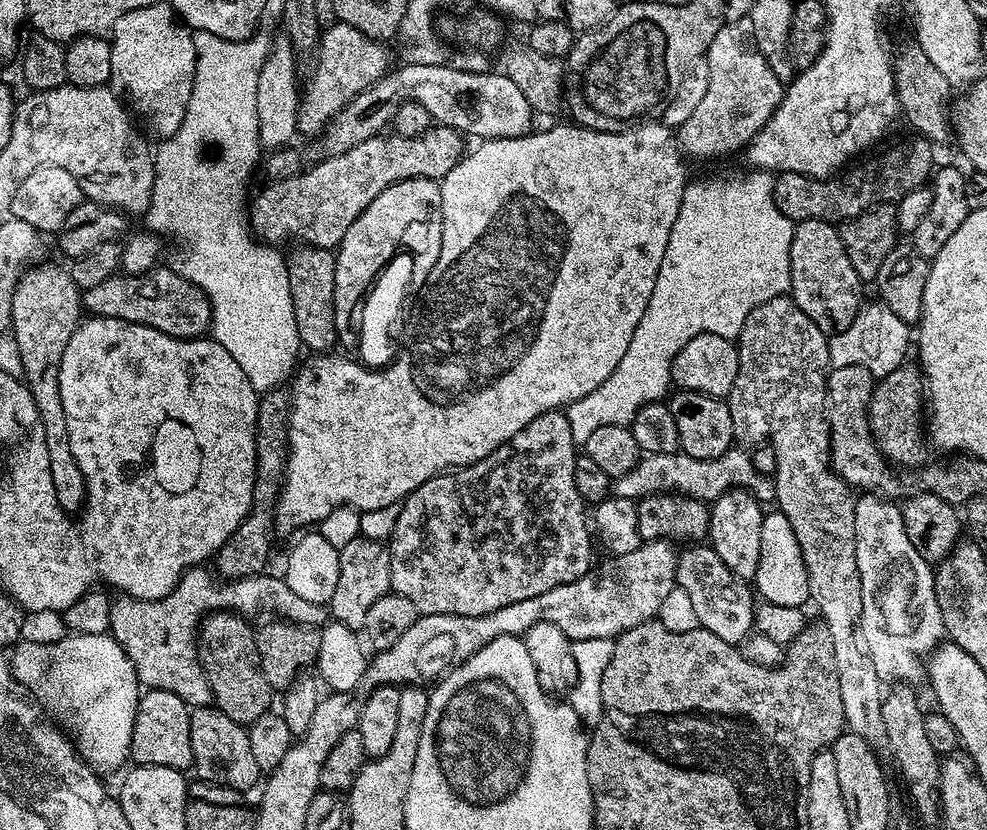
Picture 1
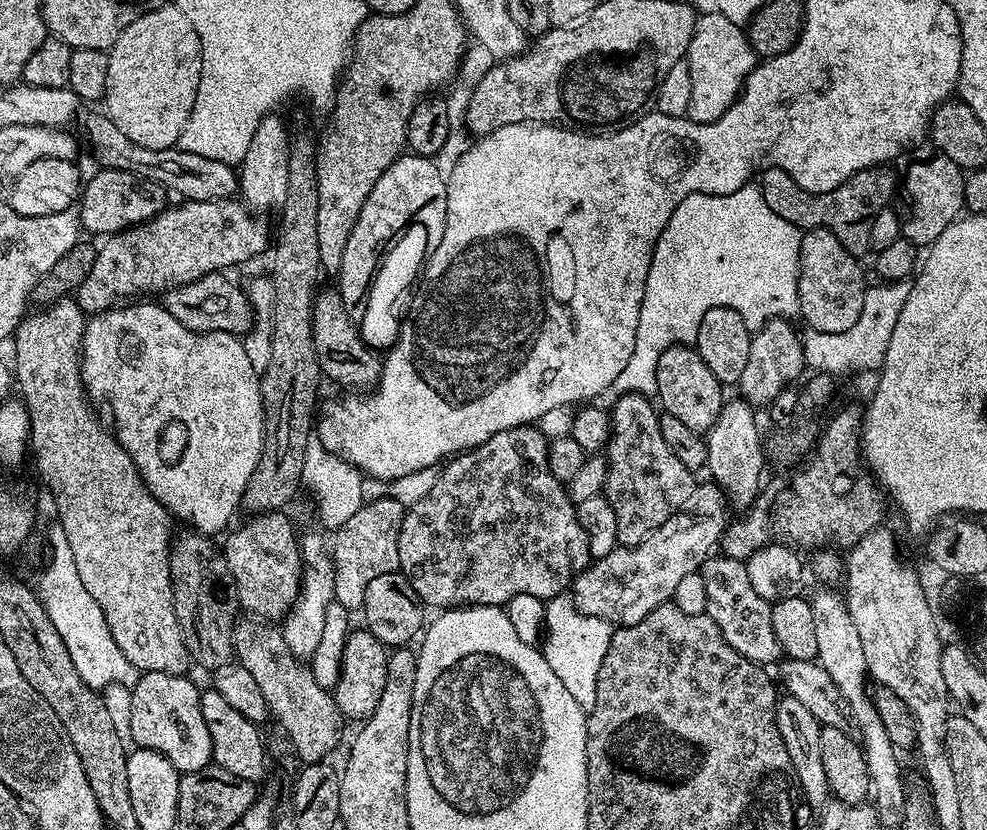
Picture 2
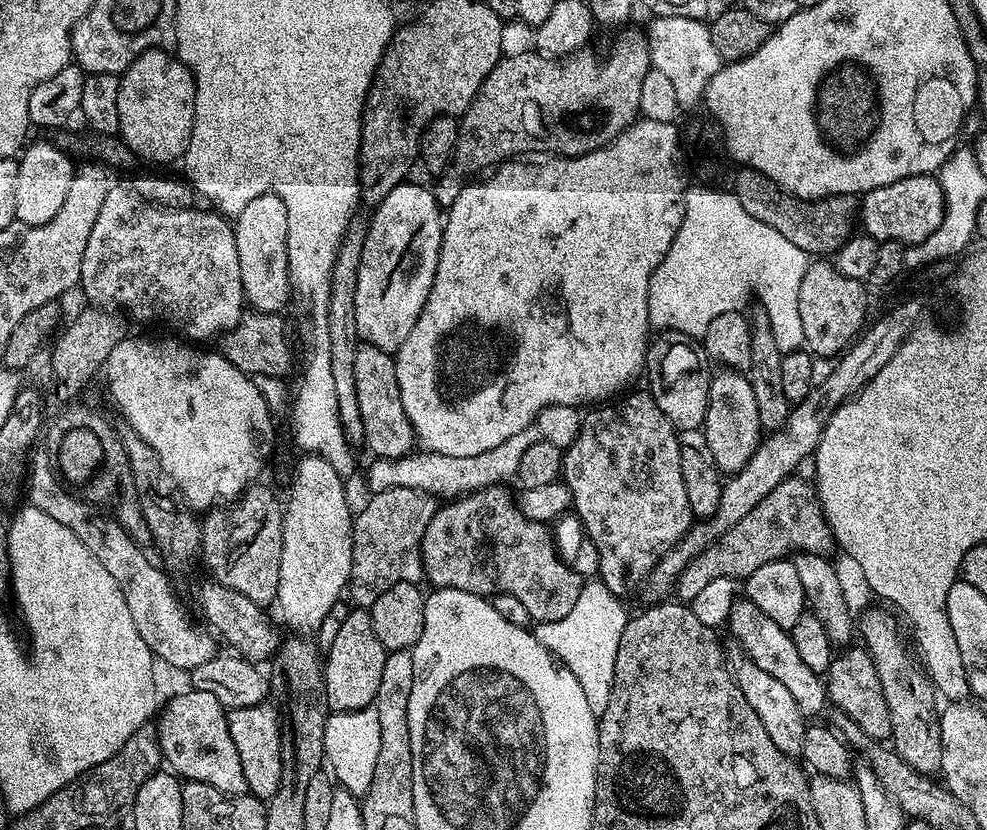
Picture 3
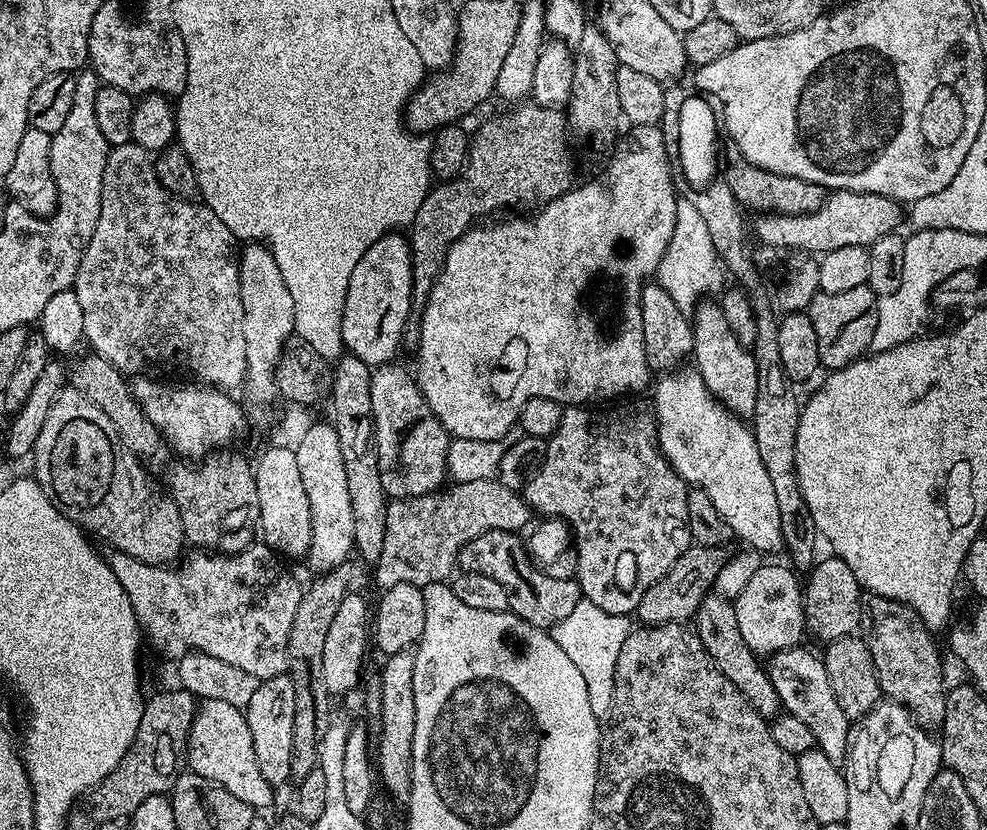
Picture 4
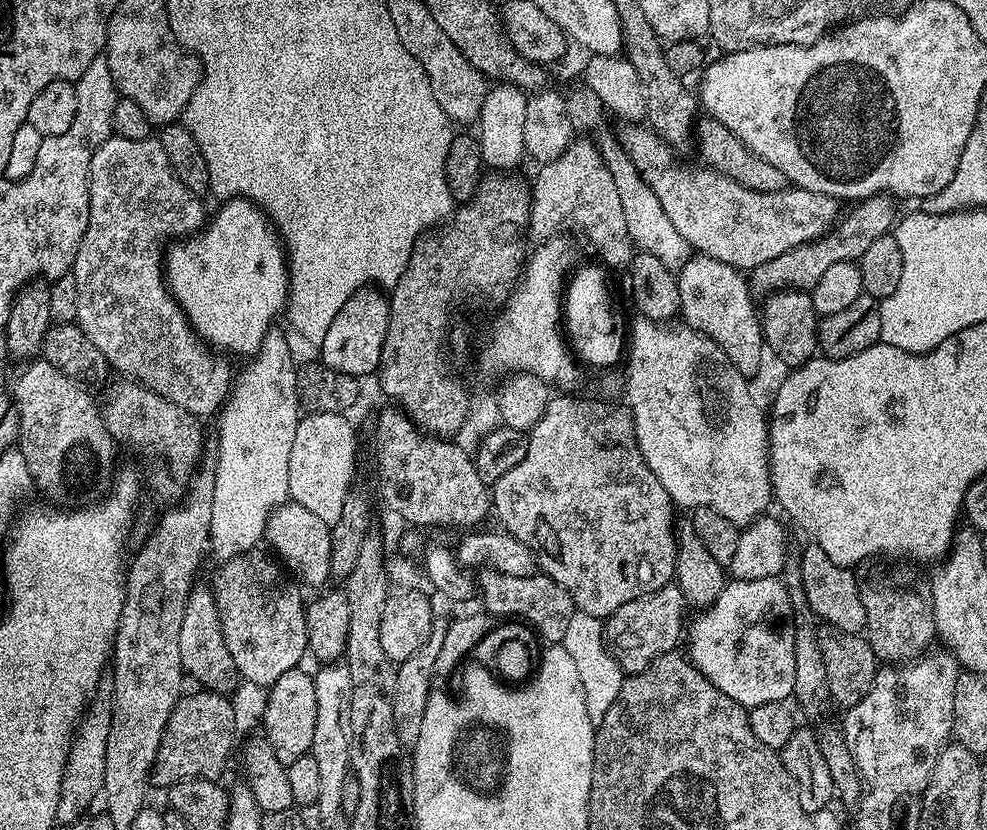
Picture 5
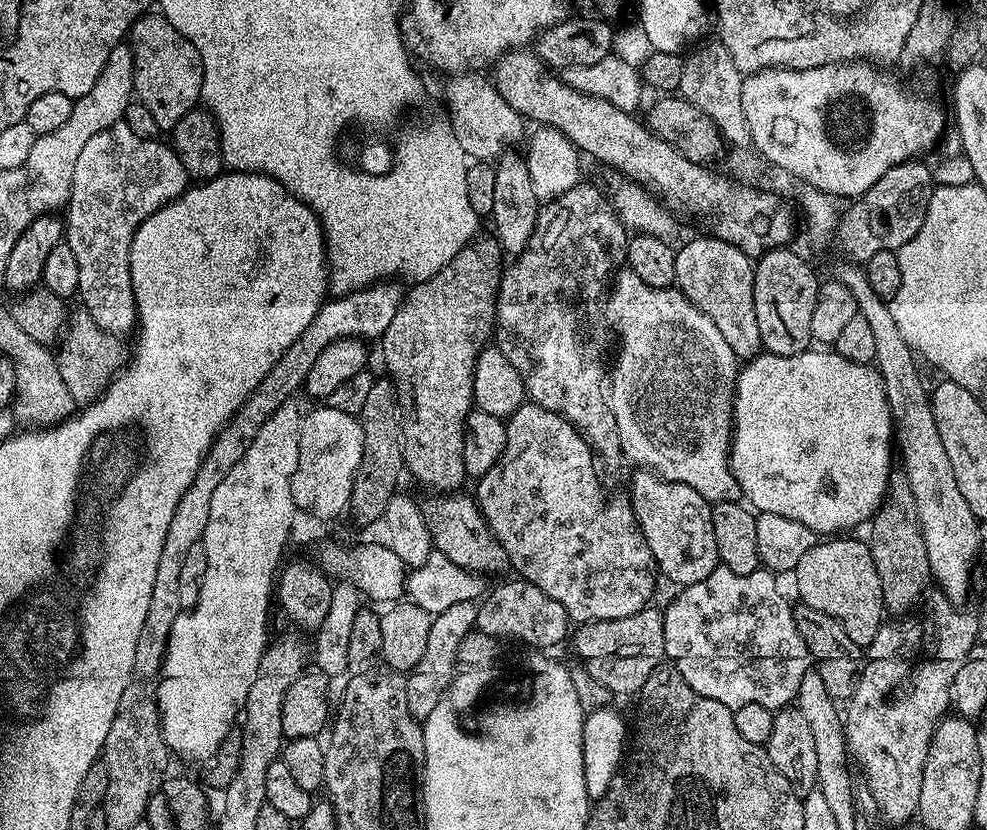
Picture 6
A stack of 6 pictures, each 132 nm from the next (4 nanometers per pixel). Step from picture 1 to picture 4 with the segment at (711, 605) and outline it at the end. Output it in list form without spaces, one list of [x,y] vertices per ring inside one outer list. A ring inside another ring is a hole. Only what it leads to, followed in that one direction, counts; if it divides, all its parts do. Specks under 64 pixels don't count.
[[[804,646],[787,648],[784,652],[774,652],[766,660],[766,671],[774,690],[780,699],[780,707],[787,715],[799,718],[810,726],[810,734],[814,734],[816,747],[830,762],[843,765],[848,759],[850,747],[850,721],[842,714],[842,706],[834,698],[834,690],[830,690],[830,678],[826,674],[826,666],[819,655],[807,652]]]

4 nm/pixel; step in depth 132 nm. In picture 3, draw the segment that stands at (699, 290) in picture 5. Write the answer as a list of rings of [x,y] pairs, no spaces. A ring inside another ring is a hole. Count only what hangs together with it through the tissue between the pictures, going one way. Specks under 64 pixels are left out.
[[[720,370],[713,375],[712,381],[710,382],[710,398],[708,399],[708,409],[706,410],[706,418],[702,425],[702,433],[704,432],[704,440],[706,445],[706,451],[709,456],[712,457],[712,463],[720,469],[721,473],[724,474],[735,474],[741,472],[746,466],[746,462],[752,455],[756,453],[756,447],[760,444],[762,439],[762,429],[760,426],[760,419],[758,418],[758,405],[754,403],[754,390],[750,390],[750,382],[748,381],[747,375],[743,372],[733,372],[731,370]]]

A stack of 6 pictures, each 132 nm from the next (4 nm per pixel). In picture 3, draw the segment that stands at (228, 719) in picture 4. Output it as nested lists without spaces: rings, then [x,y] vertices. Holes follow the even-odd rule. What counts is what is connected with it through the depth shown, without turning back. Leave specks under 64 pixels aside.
[[[208,690],[187,691],[178,693],[165,708],[163,705],[159,709],[154,727],[156,736],[160,739],[163,763],[185,781],[217,788],[227,796],[244,796],[248,792],[246,777],[242,774],[238,749],[230,739],[225,704],[218,702],[218,698],[214,698],[214,694],[210,694]]]

